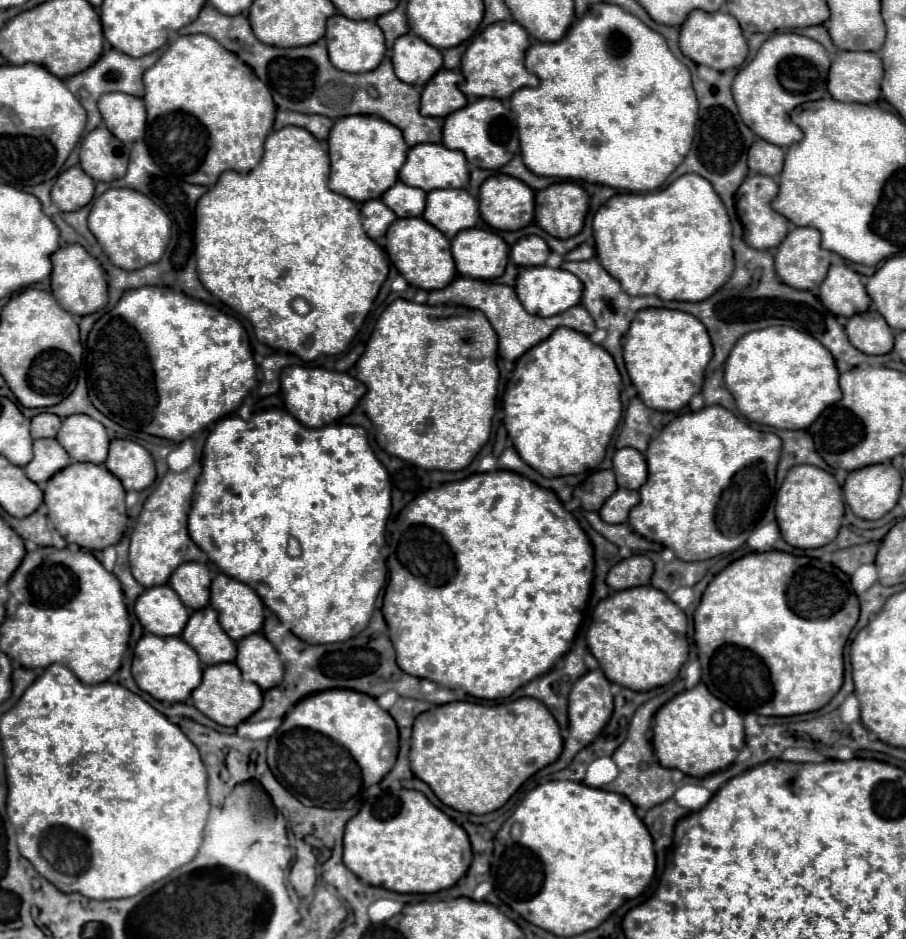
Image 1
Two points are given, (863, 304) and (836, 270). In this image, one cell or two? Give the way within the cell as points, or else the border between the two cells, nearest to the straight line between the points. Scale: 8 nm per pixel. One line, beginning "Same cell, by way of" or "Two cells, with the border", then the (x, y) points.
Same cell, by way of (841, 289)

